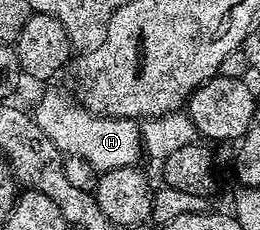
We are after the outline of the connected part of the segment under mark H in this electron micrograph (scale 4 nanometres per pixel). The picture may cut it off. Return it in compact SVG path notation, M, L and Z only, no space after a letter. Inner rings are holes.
M65 92L46 93L34 109L38 126L42 126L42 134L46 134L46 138L50 138L60 152L65 156L86 158L86 162L90 162L90 166L94 166L99 173L133 166L139 161L136 159L142 156L142 141L137 121L117 116L97 116Z

